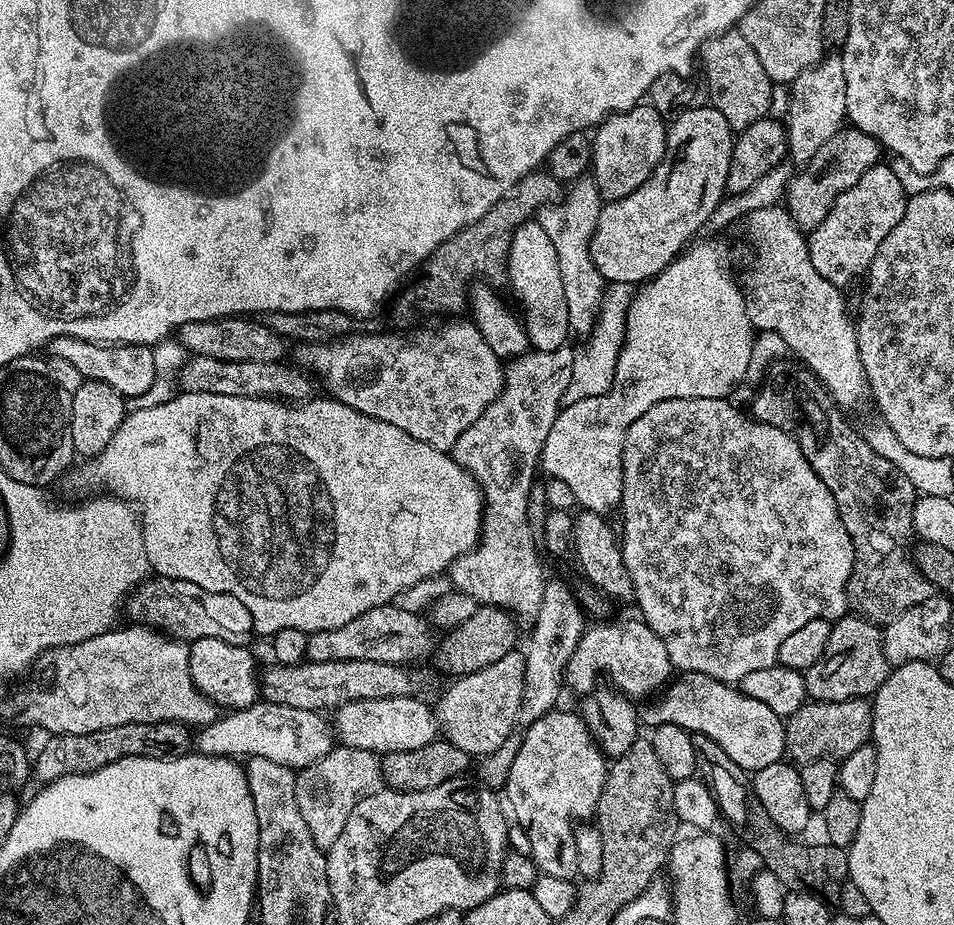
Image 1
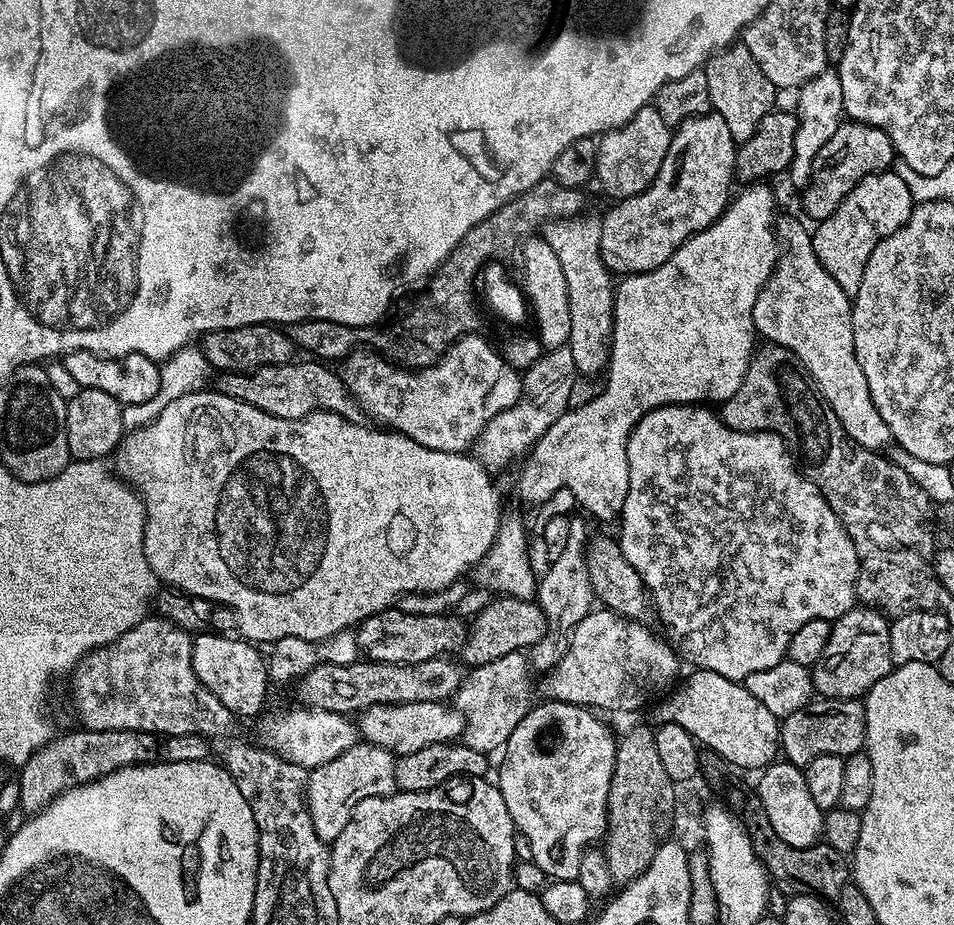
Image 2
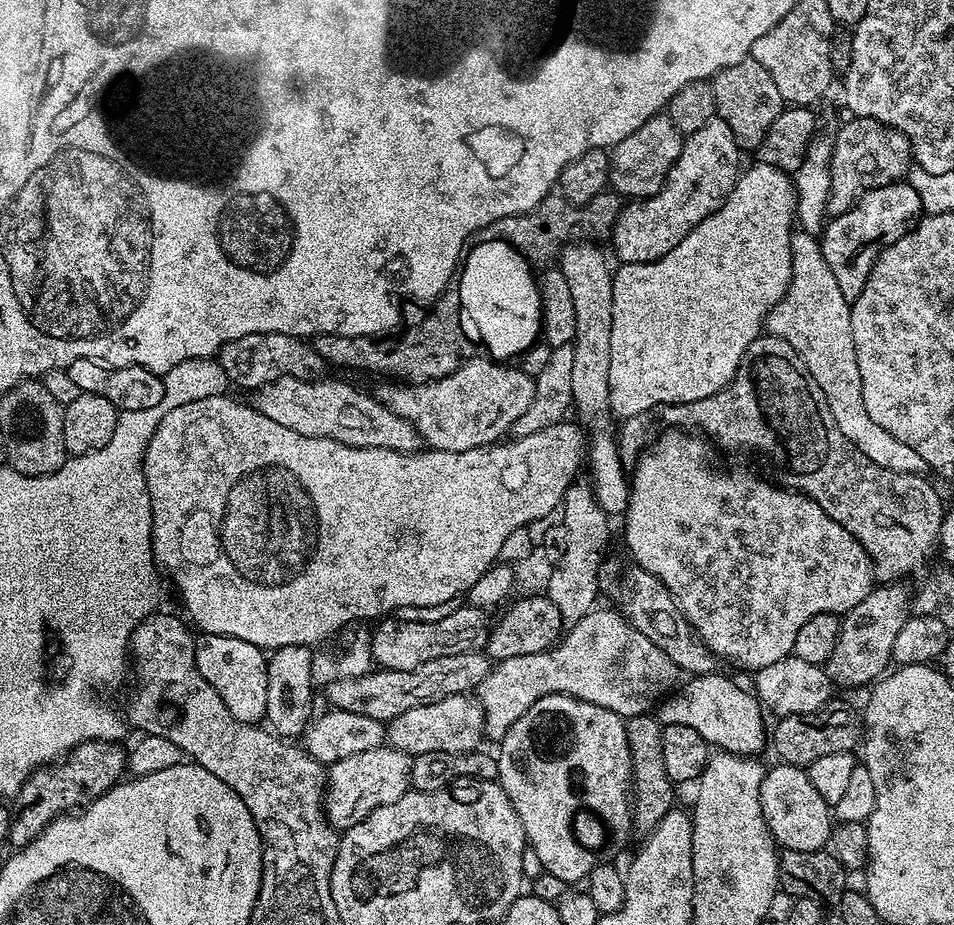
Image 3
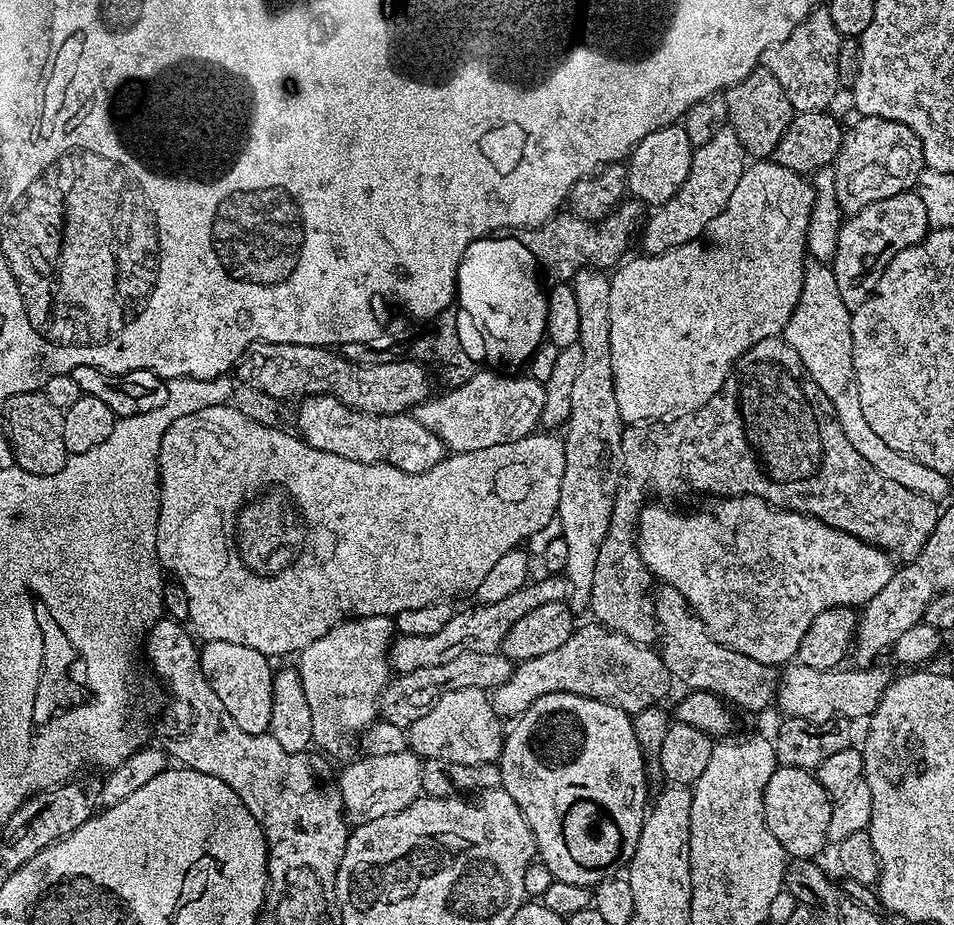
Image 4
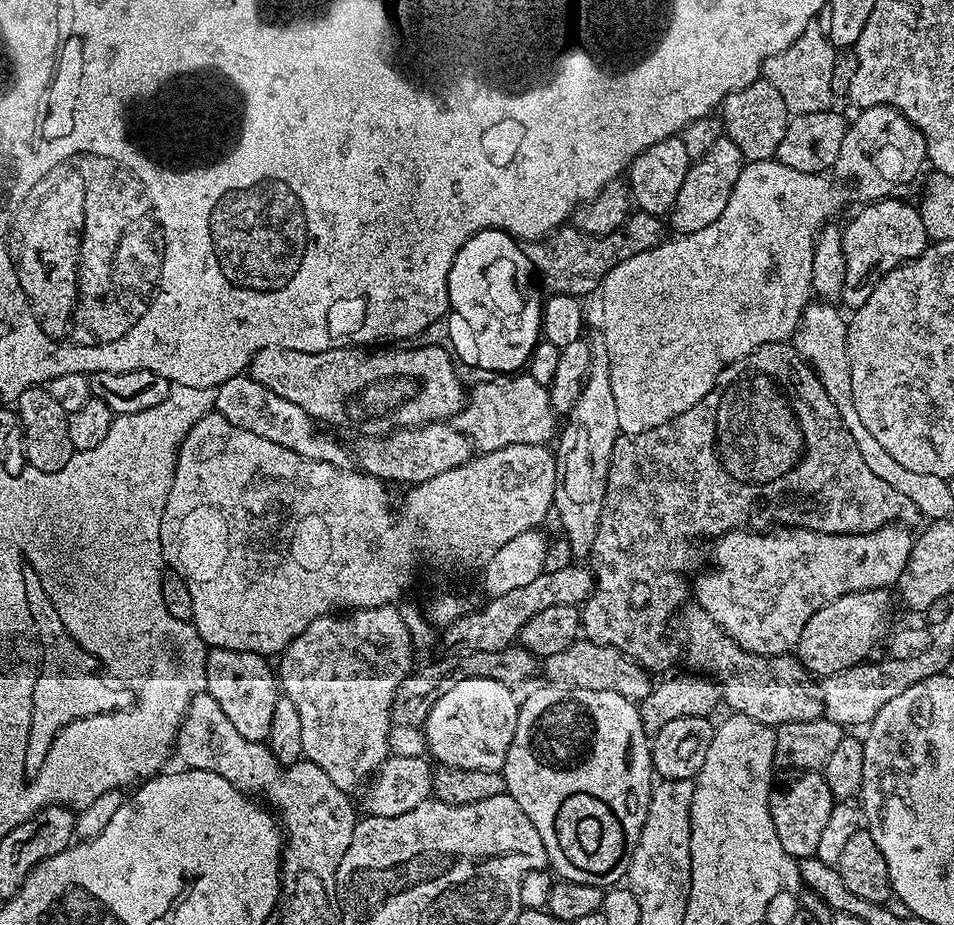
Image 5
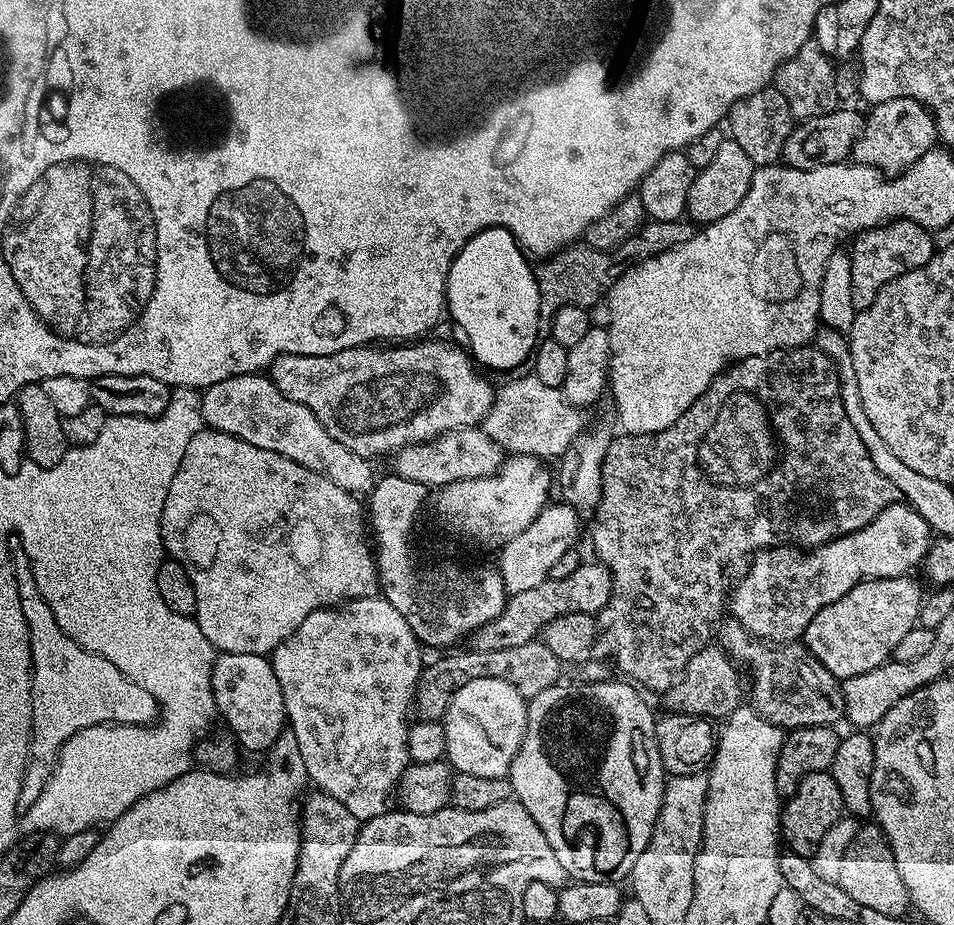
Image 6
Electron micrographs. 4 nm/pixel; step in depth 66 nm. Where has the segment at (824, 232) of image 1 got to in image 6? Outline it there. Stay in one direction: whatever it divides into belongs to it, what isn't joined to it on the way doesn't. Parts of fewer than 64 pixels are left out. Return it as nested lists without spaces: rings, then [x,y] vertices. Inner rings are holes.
[[[893,220],[878,228],[867,228],[851,244],[854,306],[859,310],[870,306],[878,290],[882,290],[882,286],[889,284],[895,276],[918,270],[918,266],[926,266],[934,251],[934,236],[929,229],[918,226],[918,222],[913,220]]]

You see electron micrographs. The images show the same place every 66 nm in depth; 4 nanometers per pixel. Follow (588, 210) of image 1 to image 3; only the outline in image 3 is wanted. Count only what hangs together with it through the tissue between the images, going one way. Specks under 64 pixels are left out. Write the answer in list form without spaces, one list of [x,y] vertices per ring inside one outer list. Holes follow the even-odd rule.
[[[573,242],[567,245],[558,256],[560,273],[566,278],[566,283],[570,285],[570,298],[574,298],[574,318],[576,319],[576,337],[571,342],[574,350],[574,370],[570,373],[572,403],[575,411],[580,411],[588,420],[596,420],[603,412],[607,413],[610,402],[610,326],[612,325],[612,277],[614,272],[611,267],[608,269],[608,260],[600,248],[603,247],[592,242]]]

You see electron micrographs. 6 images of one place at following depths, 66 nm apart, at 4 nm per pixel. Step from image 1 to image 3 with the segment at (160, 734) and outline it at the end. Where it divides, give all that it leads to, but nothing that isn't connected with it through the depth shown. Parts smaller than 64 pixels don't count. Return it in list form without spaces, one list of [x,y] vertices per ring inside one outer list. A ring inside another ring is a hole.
[[[87,740],[74,746],[63,758],[37,768],[14,797],[16,812],[14,808],[10,816],[7,843],[12,843],[11,847],[16,850],[24,848],[42,834],[51,820],[83,809],[121,783],[126,772],[126,752],[120,747],[119,743],[110,740]]]

